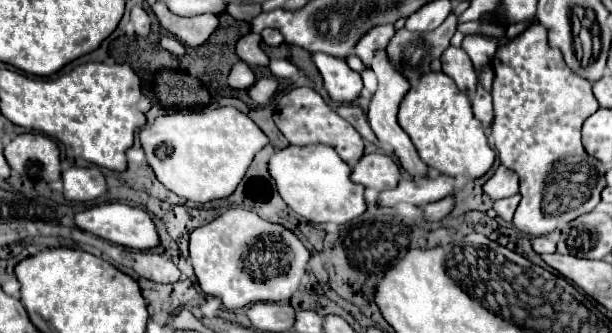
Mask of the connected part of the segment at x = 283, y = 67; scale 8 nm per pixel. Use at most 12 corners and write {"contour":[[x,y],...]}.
{"contour":[[271,60],[275,78],[289,78],[299,72],[289,60]]}

